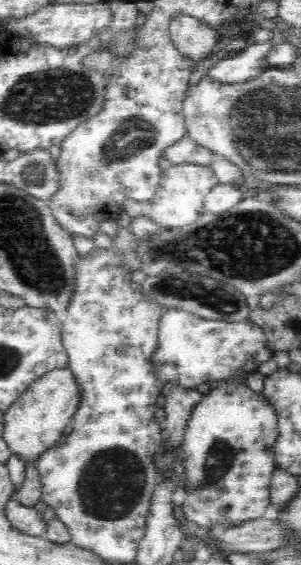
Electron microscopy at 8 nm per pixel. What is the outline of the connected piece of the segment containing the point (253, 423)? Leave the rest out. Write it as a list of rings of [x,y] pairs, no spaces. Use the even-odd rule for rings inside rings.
[[[228,383],[220,385],[213,389],[209,394],[204,395],[198,404],[192,410],[192,414],[187,422],[186,432],[184,434],[183,442],[181,444],[182,453],[182,471],[185,474],[185,481],[183,488],[186,492],[186,499],[181,504],[185,518],[194,523],[204,532],[210,531],[216,524],[226,524],[227,527],[240,526],[255,518],[262,518],[265,515],[266,508],[271,505],[270,500],[270,481],[273,470],[276,468],[275,464],[275,444],[278,436],[277,418],[273,406],[264,398],[261,393],[255,393],[244,383]]]

